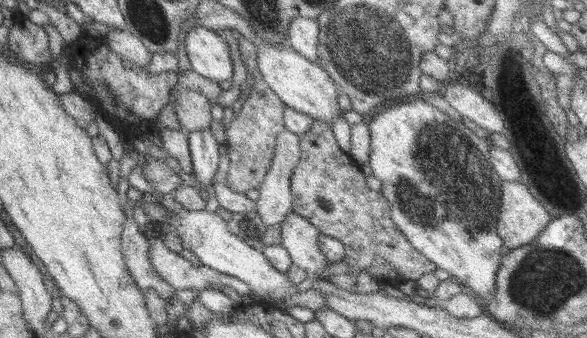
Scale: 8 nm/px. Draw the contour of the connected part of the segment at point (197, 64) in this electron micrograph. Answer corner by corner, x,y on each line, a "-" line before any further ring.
194,24
184,37
190,71
206,81
219,83
232,77
230,51
215,31

